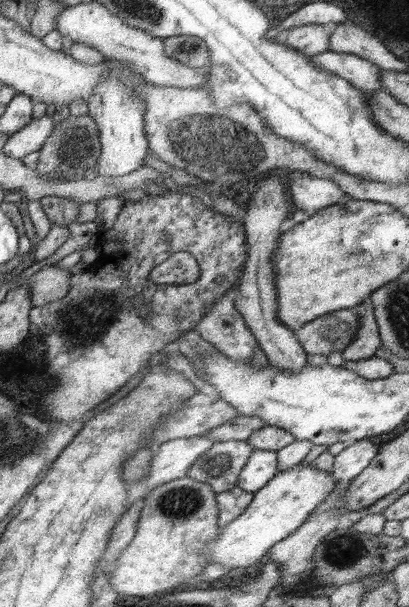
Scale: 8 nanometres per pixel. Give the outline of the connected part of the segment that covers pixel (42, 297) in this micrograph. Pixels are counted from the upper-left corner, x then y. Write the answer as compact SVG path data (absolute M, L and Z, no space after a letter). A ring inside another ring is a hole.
M58 262L45 265L31 276L30 298L32 307L38 307L60 299L70 292L70 273L58 267Z

